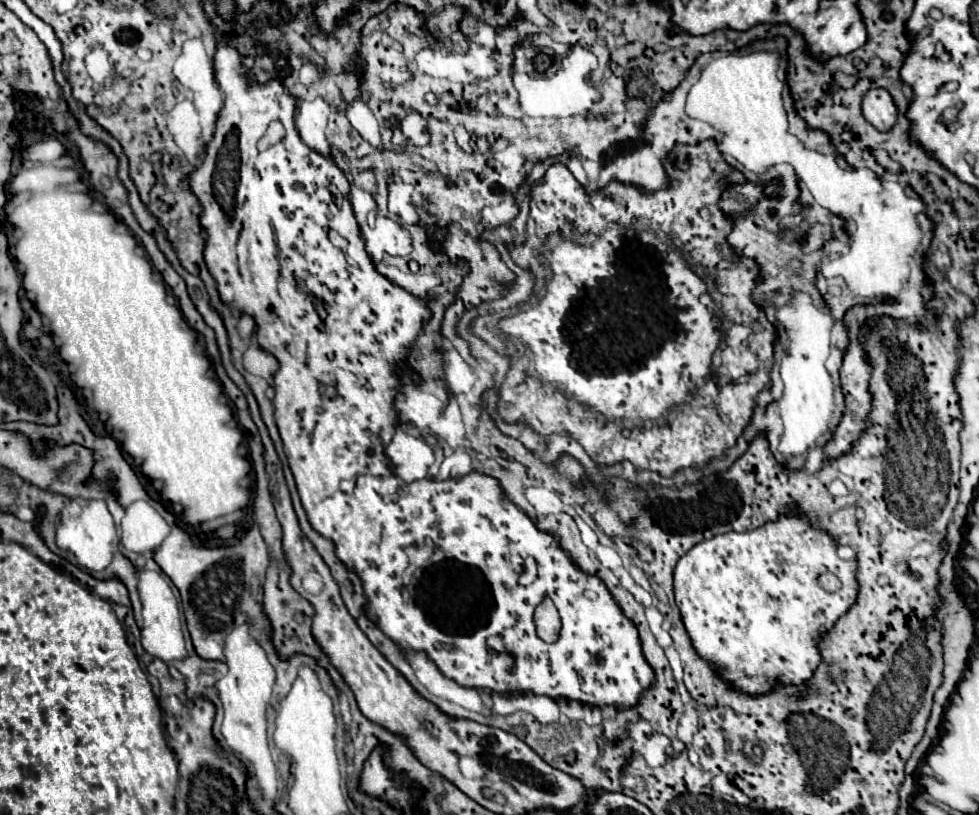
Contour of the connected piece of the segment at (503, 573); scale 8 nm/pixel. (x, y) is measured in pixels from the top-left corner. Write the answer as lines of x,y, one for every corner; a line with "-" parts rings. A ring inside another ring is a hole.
228,45
218,47
214,65
224,93
224,107
216,121
214,139
206,147
204,163
190,175
190,187
204,207
200,223
208,231
204,259
218,283
220,299
256,319
258,345
270,351
280,363
274,375
276,423
302,505
312,527
334,541
338,559
364,581
368,617
402,649
414,647
416,651
424,651
438,665
442,675
466,687
488,687
498,693
530,691
548,697
568,697
588,705
636,705
640,693
650,687
654,679
654,671
642,655
636,627
624,617
604,583
580,571
552,535
542,533
526,513
506,499
496,479
470,473
460,481
424,479
404,483
392,475
384,447
388,447
398,427
394,397
400,379
394,375
394,365
406,359
406,351
420,333
422,321
430,319
428,303
396,287
374,269
372,259
364,251
364,241
348,201
348,181
330,159
302,143
294,127
296,103
282,83
248,83
244,57
-
276,119
284,125
286,139
260,151
258,141
-
222,155
230,159
230,163
238,163
230,203
222,203
214,187
214,169
-
330,185
344,195
342,205
338,205
332,191
328,191
-
328,229
348,239
346,249
338,249
330,243
-
330,385
336,387
334,397
322,391
322,387
-
344,479
356,479
352,495
340,491
340,481
-
428,535
436,541
432,565
418,569
412,579
406,581
410,561
408,555
404,555
404,547
424,541
-
532,555
538,561
538,579
528,587
520,587
520,569
524,559
-
490,589
508,591
500,593
494,601
-
544,595
554,601
562,619
560,637
554,643
546,643
536,635
534,609
-
488,631
504,637
506,651
514,657
514,677
512,669
500,667
496,651
488,647

